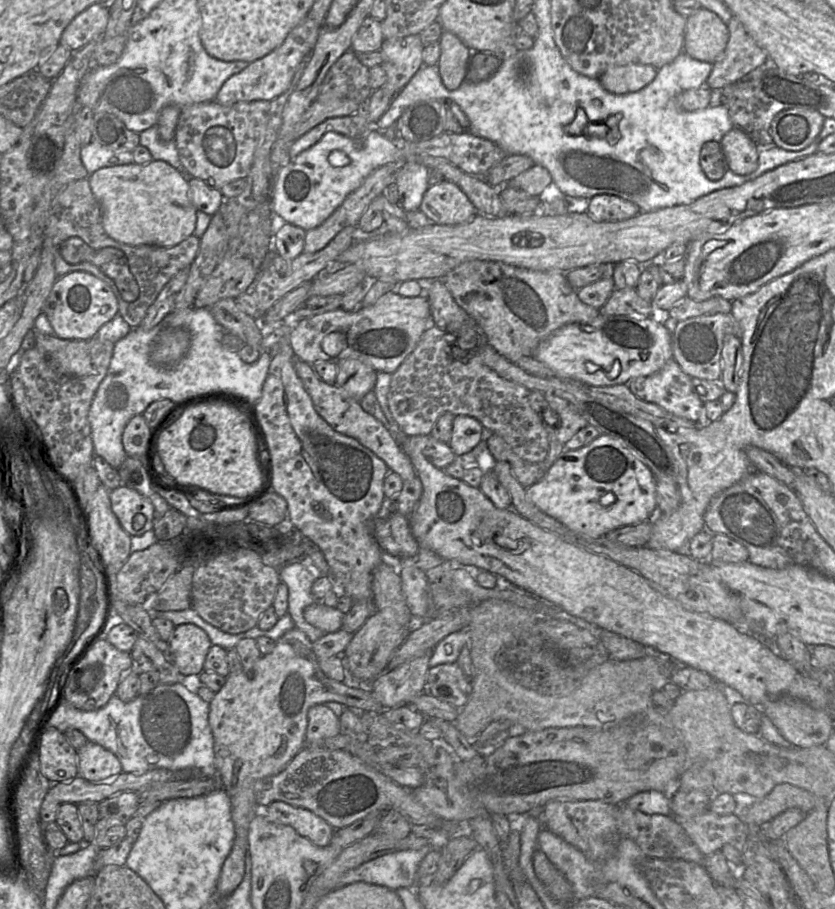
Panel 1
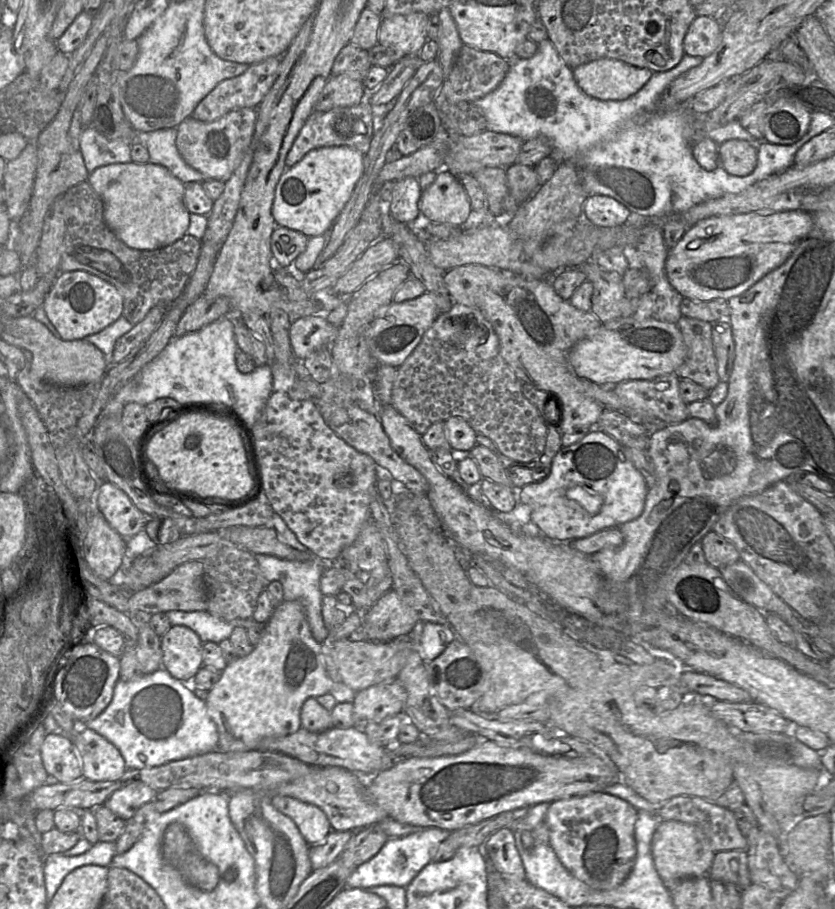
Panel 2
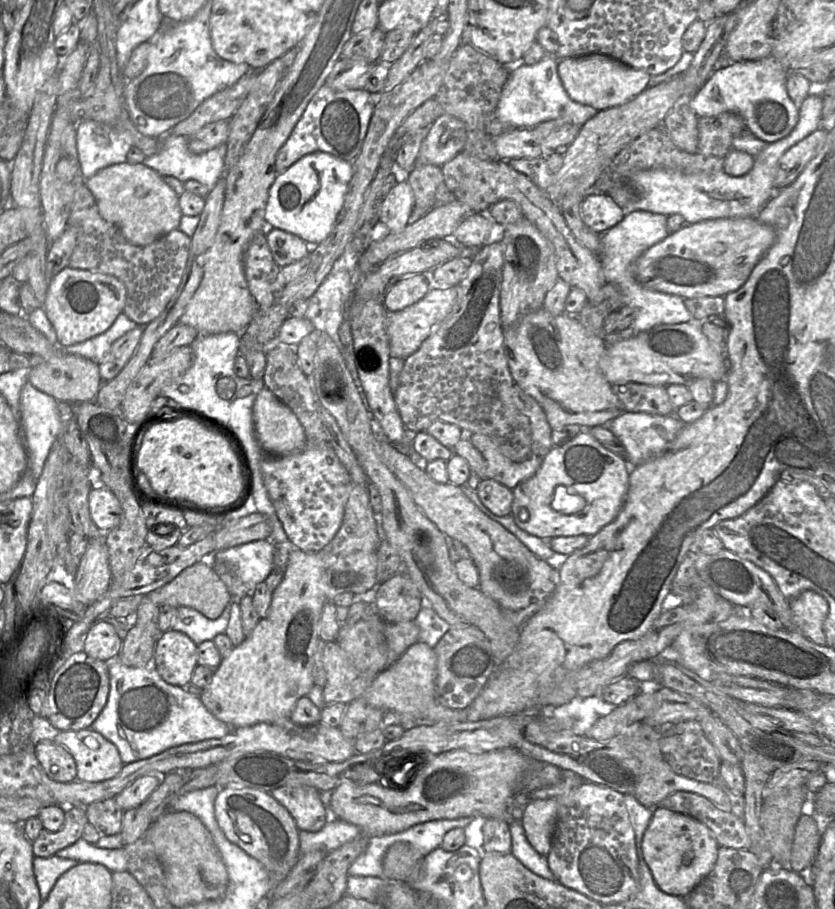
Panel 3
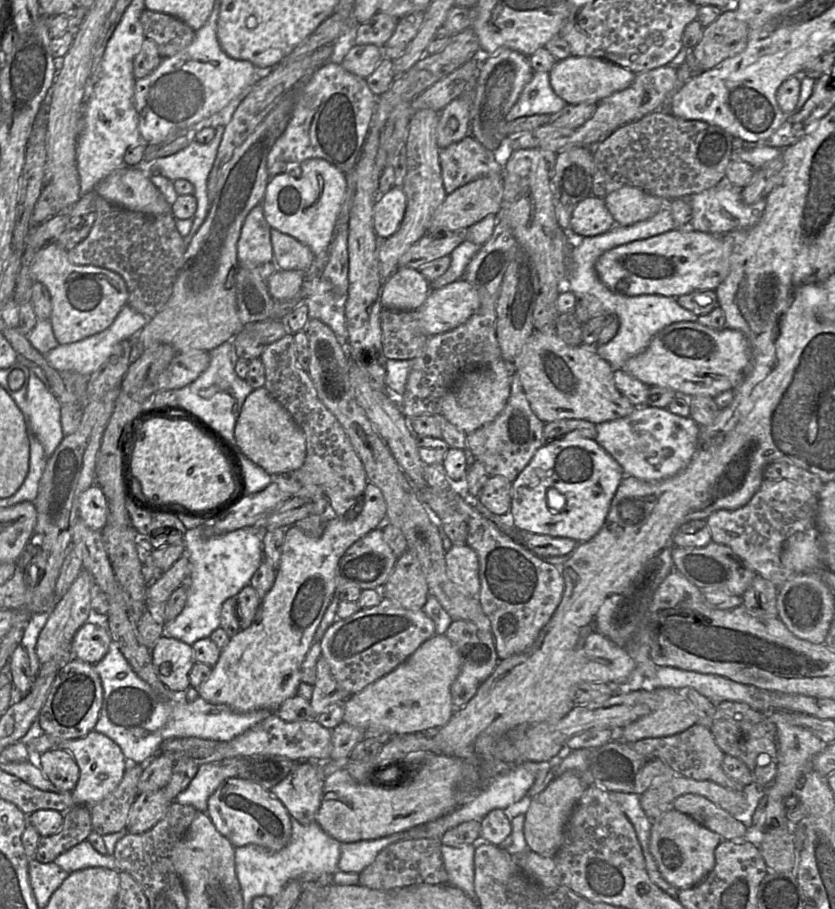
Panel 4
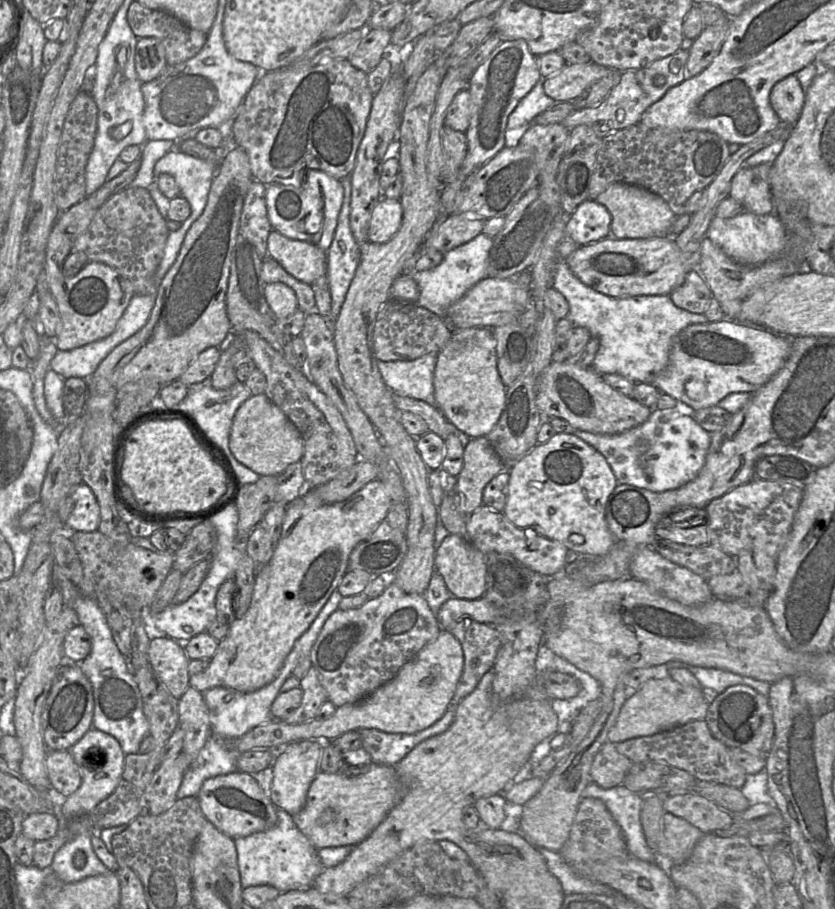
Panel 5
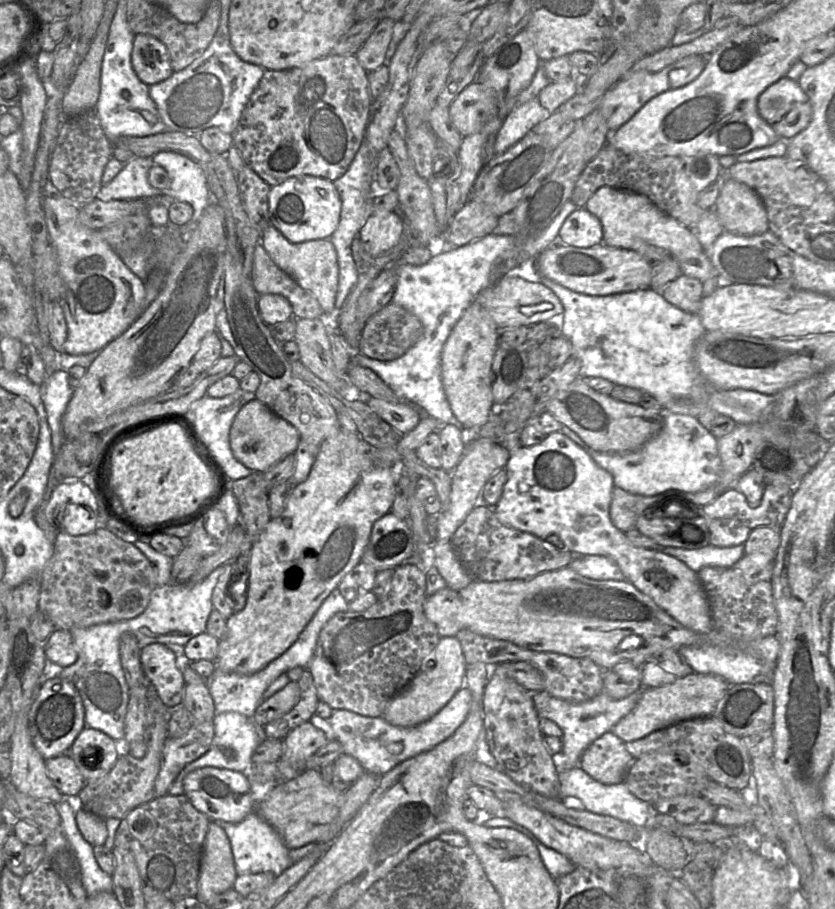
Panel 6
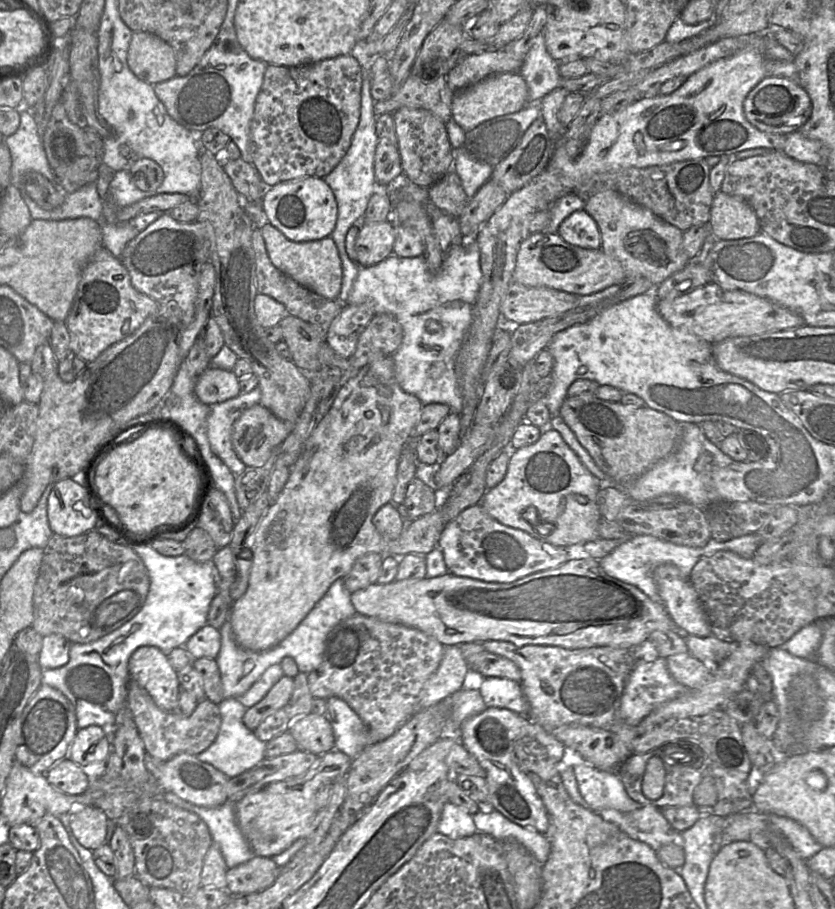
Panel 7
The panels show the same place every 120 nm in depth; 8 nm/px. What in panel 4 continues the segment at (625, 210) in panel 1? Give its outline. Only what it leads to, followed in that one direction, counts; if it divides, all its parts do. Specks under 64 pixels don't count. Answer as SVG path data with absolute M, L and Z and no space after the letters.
M592 194L574 208L570 220L570 231L580 239L606 233L615 225L604 199Z

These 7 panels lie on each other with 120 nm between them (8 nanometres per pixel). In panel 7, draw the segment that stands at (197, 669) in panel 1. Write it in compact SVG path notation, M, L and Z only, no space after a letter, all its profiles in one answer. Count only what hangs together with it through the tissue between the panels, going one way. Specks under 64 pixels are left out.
M154 646L137 648L128 661L128 686L130 682L137 683L144 689L155 704L166 712L172 712L178 705L180 691L178 674L171 666L167 653Z

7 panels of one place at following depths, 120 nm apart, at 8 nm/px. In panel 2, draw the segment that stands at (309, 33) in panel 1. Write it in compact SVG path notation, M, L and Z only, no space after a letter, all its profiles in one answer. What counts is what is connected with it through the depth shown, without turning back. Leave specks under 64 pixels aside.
M270 57L260 63L250 65L245 73L220 82L196 106L191 117L209 123L218 120L233 110L258 107L277 79L280 64L281 57Z

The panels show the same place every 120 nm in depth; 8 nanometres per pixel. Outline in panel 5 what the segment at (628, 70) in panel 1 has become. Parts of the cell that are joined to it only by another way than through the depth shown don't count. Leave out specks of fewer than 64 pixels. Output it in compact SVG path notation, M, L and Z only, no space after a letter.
M589 62L565 65L559 72L545 78L544 92L555 102L572 102L579 98L594 82L608 74L608 68Z

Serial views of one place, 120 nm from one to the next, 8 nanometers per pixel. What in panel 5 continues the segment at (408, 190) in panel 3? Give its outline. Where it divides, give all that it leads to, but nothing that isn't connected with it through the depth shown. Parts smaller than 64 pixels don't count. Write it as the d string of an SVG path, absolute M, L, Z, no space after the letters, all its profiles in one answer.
M381 198L370 218L367 239L372 243L386 243L399 230L403 220L400 199Z

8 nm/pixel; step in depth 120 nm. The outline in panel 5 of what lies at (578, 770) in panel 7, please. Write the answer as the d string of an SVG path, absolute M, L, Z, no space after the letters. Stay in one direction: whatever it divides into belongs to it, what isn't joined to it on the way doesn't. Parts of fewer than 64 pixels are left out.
M592 781L584 789L582 797L594 797L604 802L620 827L631 854L643 861L657 862L656 854L647 844L641 823L644 796L623 784L606 789Z

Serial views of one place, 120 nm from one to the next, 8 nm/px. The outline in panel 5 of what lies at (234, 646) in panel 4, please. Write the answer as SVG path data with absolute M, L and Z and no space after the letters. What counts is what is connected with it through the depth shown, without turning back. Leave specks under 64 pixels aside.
M378 479L367 483L348 499L334 504L321 503L313 488L306 487L300 496L286 505L280 538L270 561L257 570L252 600L247 612L236 617L231 623L227 635L219 641L208 668L190 675L189 685L200 692L214 687L253 692L273 681L296 640L309 628L339 586L348 571L349 556L354 547L369 537L384 521L391 505L392 501L386 488Z

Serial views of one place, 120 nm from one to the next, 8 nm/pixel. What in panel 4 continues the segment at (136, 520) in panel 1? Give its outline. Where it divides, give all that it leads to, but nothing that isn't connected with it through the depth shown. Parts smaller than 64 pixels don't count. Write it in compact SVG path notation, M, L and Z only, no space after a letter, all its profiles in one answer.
M94 484L81 493L77 515L91 529L101 531L108 519L108 501L99 485Z

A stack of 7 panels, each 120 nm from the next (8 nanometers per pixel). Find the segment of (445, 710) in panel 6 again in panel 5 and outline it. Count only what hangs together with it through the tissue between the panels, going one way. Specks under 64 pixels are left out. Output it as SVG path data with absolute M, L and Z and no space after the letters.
M453 703L433 725L413 734L361 729L358 732L362 738L362 747L370 754L372 763L395 766L421 742L445 732L451 726L456 704Z

